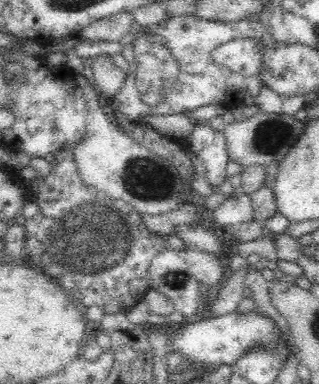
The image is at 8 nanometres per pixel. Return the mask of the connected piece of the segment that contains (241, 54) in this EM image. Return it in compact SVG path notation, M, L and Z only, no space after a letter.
M238 38L211 51L212 59L223 68L253 76L261 71L260 38Z

